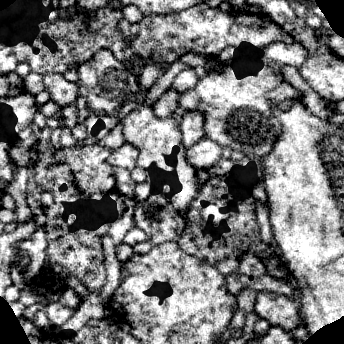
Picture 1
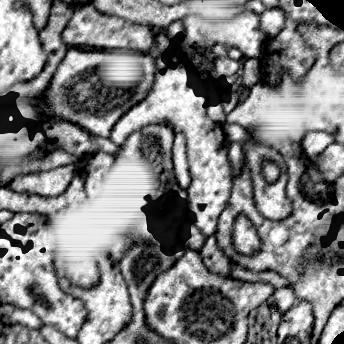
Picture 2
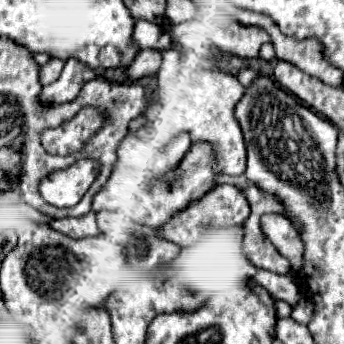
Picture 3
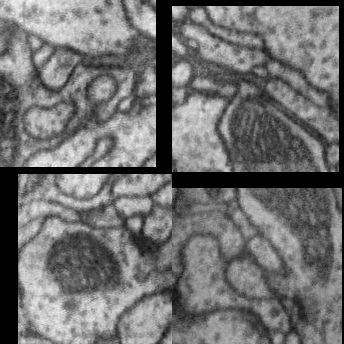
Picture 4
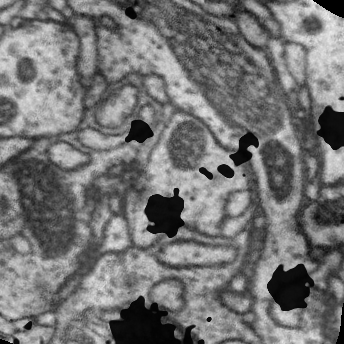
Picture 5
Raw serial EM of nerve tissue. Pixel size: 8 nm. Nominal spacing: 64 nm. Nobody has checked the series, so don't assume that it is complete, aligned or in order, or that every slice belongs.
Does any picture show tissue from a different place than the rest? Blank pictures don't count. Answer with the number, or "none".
1

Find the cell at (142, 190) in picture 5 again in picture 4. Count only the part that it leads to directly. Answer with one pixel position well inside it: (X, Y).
(188, 136)

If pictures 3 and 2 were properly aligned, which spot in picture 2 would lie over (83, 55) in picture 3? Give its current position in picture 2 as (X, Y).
(317, 126)

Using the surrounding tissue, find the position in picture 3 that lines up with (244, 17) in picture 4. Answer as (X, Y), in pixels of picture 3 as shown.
(254, 0)

